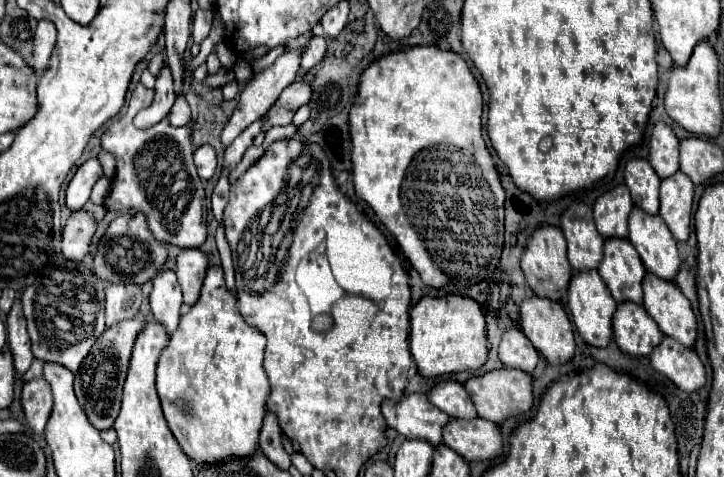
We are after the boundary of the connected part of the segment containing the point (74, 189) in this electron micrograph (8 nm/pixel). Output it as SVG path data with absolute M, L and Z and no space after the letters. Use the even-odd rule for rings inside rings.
M88 159L86 163L82 163L76 171L76 175L72 177L72 181L68 183L66 189L66 207L70 211L78 211L84 207L84 203L90 199L90 191L96 183L96 179L102 175L102 167L98 163L98 159Z

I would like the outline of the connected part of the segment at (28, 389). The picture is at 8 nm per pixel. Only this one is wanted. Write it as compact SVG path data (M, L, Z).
M42 377L24 383L20 403L26 425L32 427L36 437L40 437L52 411L52 393L48 389L48 383Z

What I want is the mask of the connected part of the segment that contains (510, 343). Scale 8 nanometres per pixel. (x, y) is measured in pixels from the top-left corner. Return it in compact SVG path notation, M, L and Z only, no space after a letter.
M508 329L502 335L498 357L506 367L522 369L526 373L532 373L538 365L538 351L524 337L524 333L520 333L520 329Z

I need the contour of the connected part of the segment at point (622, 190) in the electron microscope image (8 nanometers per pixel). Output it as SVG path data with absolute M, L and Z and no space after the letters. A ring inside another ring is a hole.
M626 185L602 193L594 203L596 229L604 237L628 237L628 213L632 199Z

